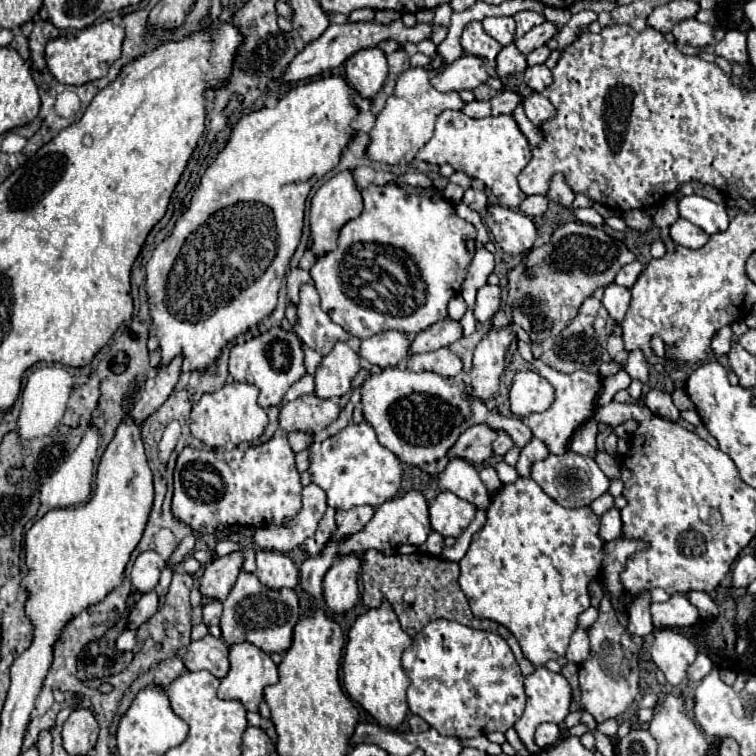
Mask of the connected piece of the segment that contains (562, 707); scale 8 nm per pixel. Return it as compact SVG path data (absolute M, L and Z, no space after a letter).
M538 667L532 675L526 677L524 681L524 687L526 687L526 697L528 697L528 703L526 703L526 711L522 715L520 721L516 721L514 729L518 733L518 737L522 739L522 743L528 747L530 753L536 753L540 749L536 749L532 737L534 737L534 729L540 725L540 723L560 723L564 721L564 717L570 713L570 701L572 701L572 687L570 683L564 679L564 675L560 673L552 673L548 671L546 667Z

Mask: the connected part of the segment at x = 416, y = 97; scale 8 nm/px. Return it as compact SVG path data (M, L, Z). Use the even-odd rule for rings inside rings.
M412 67L406 69L394 87L394 93L388 97L384 109L376 117L376 125L372 127L370 135L372 141L366 149L366 155L372 161L388 163L388 165L408 165L416 151L428 143L428 139L434 133L436 119L446 109L462 109L464 101L456 91L440 93L436 91L430 81L438 75L438 69L424 69L424 67Z

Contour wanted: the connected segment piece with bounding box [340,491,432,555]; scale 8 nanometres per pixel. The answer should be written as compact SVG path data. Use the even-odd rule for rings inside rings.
M408 491L406 495L400 495L376 509L374 517L368 521L368 525L342 541L340 553L346 555L350 551L368 551L368 549L398 549L400 545L422 545L426 541L426 531L430 533L430 521L428 521L428 505L422 493Z

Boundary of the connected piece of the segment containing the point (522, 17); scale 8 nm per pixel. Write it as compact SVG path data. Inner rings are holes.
M520 11L514 15L514 21L516 21L516 39L522 37L524 33L528 33L532 27L544 23L544 15L540 13L534 13L534 11Z

